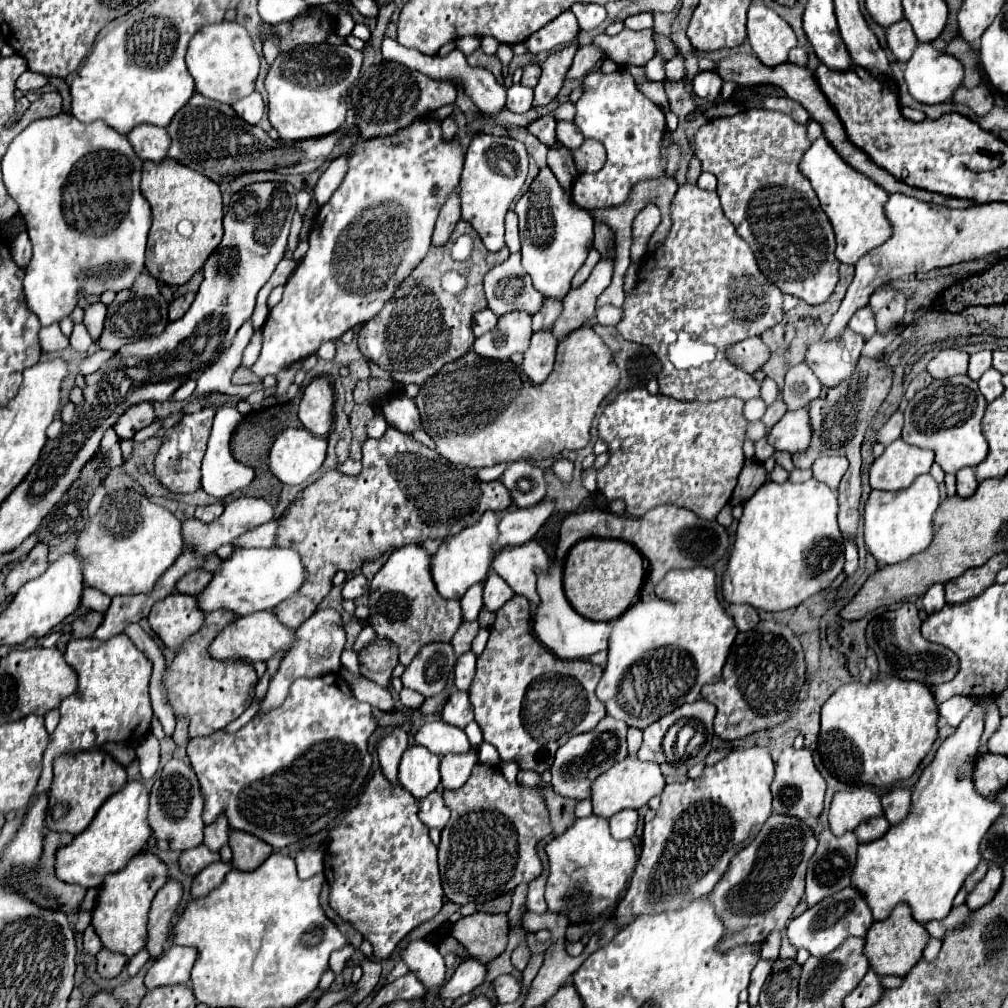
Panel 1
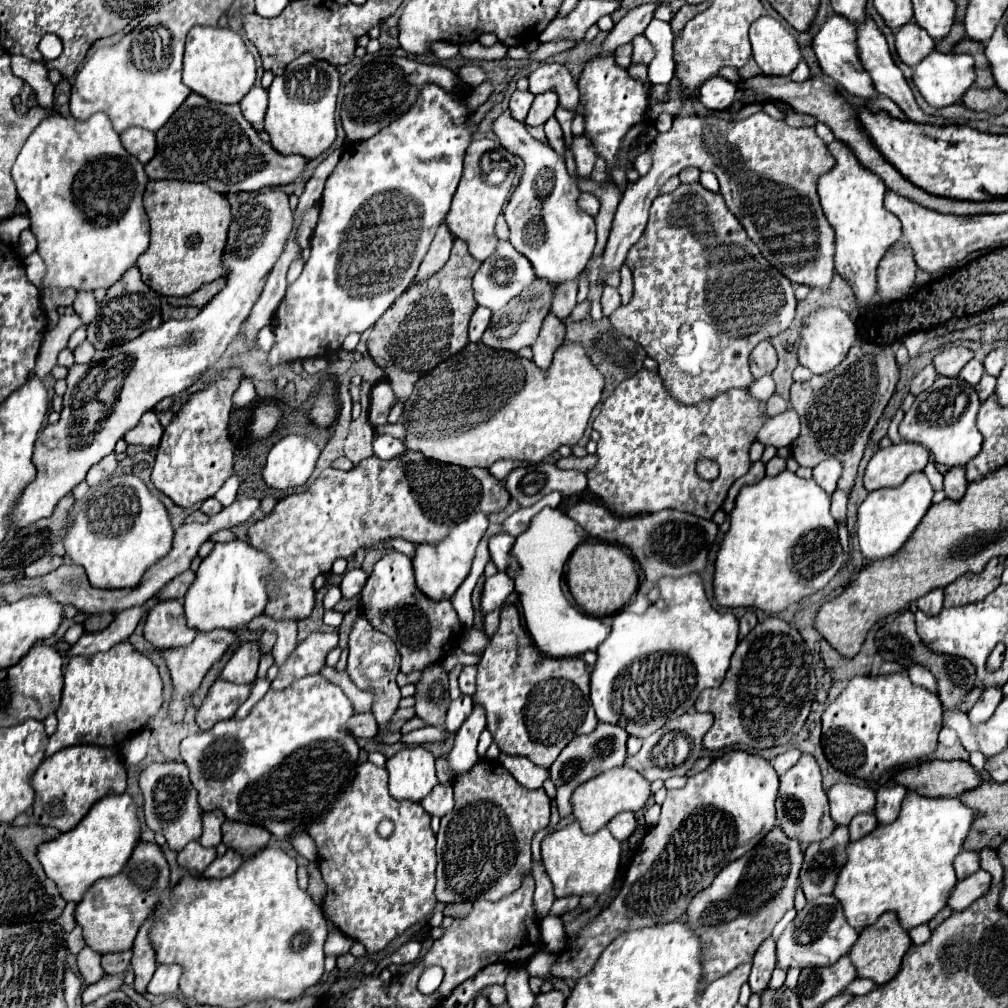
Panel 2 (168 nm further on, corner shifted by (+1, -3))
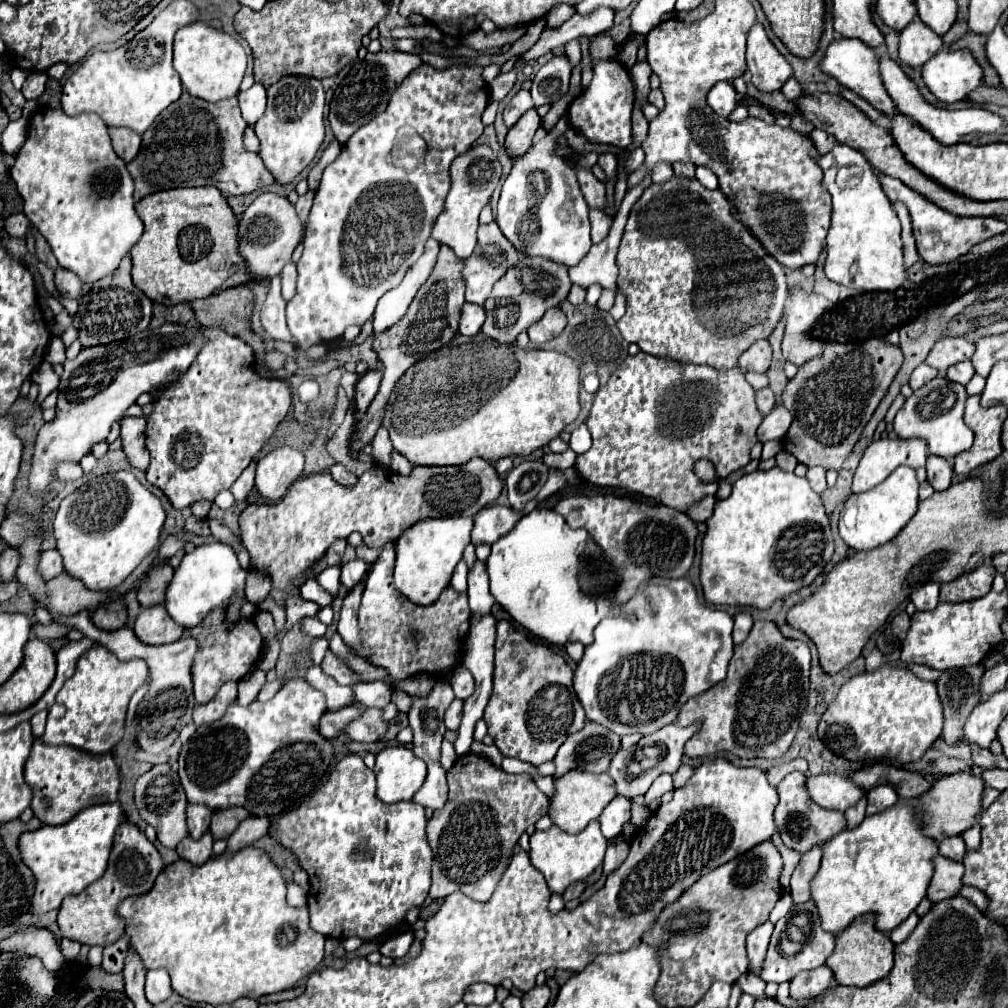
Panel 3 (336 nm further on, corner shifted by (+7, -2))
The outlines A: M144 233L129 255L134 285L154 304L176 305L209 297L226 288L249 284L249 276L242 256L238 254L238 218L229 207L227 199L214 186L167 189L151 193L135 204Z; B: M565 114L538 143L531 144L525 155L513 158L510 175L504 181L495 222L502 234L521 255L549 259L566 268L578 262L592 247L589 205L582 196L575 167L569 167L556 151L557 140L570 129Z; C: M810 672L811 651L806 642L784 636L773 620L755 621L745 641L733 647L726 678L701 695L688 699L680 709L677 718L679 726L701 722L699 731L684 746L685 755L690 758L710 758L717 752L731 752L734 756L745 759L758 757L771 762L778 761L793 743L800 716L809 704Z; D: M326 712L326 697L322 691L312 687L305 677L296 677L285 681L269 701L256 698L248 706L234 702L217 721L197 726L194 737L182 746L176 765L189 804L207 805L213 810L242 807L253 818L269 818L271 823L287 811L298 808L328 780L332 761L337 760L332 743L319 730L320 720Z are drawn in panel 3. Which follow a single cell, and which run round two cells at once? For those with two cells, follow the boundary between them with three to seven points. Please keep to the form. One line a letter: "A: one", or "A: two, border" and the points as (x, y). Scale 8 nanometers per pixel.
A: one
B: one
C: one
D: one

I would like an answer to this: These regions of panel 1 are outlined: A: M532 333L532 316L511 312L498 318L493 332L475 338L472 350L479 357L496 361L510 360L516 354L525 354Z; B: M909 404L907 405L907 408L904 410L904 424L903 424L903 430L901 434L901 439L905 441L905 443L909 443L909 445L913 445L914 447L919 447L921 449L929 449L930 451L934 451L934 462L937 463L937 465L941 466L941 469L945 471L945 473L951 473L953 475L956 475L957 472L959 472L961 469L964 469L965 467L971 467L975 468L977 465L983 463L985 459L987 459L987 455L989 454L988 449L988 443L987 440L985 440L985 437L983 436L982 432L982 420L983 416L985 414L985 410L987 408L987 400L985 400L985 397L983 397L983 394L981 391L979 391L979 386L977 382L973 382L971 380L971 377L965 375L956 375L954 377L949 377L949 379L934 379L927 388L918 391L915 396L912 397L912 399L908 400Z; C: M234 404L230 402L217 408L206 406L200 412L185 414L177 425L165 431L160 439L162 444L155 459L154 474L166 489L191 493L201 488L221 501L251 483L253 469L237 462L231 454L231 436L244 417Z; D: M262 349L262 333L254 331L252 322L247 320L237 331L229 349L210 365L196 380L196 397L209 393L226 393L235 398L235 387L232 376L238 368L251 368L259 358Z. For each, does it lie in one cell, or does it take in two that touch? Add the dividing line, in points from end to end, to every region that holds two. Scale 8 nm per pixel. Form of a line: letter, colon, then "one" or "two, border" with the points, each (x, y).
A: one
B: one
C: two, border (216, 408), (201, 459), (199, 470), (200, 487)
D: two, border (254, 331), (242, 351), (239, 367)

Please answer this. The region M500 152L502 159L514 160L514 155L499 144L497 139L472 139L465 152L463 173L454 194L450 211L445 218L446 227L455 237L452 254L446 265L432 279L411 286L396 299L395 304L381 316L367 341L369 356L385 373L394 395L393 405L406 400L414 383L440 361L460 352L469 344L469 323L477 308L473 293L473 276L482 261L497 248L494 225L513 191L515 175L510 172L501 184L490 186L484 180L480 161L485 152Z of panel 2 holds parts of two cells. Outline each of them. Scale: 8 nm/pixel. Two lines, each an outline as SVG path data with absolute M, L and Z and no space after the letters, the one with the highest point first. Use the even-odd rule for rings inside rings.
M472 139L464 155L462 178L460 183L458 183L458 189L454 194L450 211L448 211L448 215L445 218L446 227L450 230L452 236L463 240L470 255L479 260L480 263L486 260L488 256L491 256L497 248L499 239L494 225L498 216L502 215L503 207L505 207L505 203L511 196L511 191L513 191L512 183L515 177L510 172L508 178L497 186L490 186L490 184L486 183L486 180L484 180L485 173L482 172L480 166L480 158L485 152L493 150L500 152L504 160L514 160L514 155L505 150L497 139Z
M455 238L451 249L446 265L432 279L414 286L411 284L370 332L367 350L390 383L393 405L412 394L414 383L421 376L469 344L469 323L477 308L473 276L481 263L470 255L463 240Z

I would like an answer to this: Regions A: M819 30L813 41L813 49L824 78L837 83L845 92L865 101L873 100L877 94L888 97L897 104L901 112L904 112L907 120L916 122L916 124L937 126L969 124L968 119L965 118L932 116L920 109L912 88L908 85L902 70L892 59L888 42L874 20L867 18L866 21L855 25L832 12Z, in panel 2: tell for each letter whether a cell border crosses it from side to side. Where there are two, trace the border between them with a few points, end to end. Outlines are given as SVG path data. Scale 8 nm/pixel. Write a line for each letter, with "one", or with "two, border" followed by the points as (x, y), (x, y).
A: two, border (855, 25), (859, 60), (870, 76), (871, 82), (878, 93)

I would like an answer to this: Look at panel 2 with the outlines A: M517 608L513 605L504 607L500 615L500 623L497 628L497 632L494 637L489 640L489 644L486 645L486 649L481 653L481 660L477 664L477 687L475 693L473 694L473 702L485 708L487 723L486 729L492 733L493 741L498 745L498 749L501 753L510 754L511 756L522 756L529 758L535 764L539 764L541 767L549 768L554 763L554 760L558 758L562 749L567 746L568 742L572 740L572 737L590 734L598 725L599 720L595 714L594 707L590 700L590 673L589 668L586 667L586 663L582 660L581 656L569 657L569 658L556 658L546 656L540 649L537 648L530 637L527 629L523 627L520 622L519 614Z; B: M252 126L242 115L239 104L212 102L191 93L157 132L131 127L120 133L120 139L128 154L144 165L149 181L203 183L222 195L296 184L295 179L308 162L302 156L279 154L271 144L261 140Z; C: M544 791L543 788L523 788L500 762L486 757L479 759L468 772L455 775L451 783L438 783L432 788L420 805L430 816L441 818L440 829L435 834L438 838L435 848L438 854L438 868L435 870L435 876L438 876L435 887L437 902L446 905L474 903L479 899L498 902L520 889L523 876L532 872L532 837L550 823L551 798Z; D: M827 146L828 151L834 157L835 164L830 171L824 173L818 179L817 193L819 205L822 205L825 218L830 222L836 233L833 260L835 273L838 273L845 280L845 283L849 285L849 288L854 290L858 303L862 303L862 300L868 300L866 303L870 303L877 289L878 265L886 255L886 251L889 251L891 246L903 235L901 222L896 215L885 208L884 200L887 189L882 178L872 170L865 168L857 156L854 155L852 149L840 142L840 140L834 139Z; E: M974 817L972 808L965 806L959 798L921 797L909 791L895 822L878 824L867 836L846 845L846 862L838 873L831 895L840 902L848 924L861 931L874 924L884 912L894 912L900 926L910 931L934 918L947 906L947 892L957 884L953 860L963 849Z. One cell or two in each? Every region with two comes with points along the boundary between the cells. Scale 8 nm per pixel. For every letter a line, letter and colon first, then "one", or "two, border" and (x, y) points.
A: one
B: two, border (155, 133), (155, 152), (144, 165)
C: two, border (452, 782), (453, 806), (441, 819)
D: one
E: one

